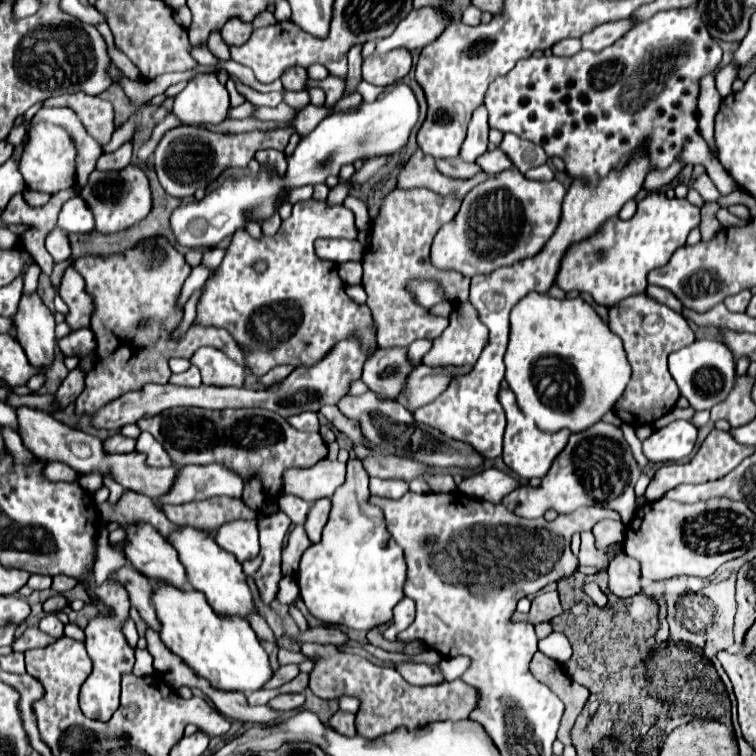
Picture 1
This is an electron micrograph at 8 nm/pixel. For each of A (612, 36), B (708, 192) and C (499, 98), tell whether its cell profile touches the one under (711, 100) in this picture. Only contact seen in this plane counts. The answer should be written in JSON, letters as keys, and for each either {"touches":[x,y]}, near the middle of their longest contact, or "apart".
{"A":"apart","B":"apart","C":{"touches":[697,118]}}

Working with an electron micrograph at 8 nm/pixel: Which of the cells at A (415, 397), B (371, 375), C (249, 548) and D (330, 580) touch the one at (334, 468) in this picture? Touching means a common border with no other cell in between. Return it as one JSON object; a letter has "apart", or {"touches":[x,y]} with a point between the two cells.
{"A":"apart","B":"apart","C":"apart","D":{"touches":[342,482]}}

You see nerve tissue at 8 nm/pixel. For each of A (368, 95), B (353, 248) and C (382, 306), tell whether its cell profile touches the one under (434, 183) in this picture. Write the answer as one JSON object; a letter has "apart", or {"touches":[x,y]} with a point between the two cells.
{"A":"apart","B":"apart","C":{"touches":[431,190]}}

